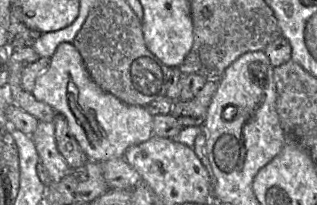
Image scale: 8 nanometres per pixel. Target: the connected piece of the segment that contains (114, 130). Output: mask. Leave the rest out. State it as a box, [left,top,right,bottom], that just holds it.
[32,43,154,163]

